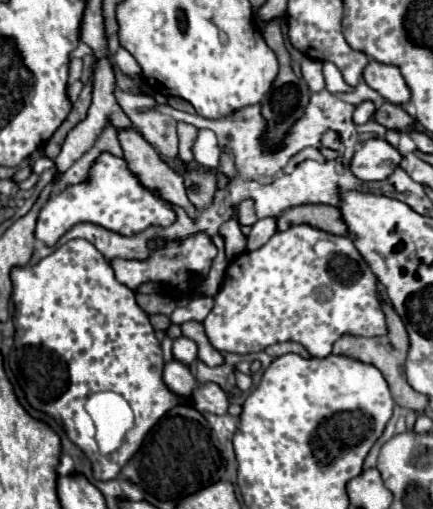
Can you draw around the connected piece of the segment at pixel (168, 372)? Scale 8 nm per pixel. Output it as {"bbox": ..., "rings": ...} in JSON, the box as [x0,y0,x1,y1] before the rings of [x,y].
{"bbox":[163,359,197,395],"rings":[[[177,359],[165,363],[163,369],[163,381],[167,383],[167,387],[177,393],[177,395],[191,395],[193,389],[197,387],[195,377],[191,375],[189,367]]]}

